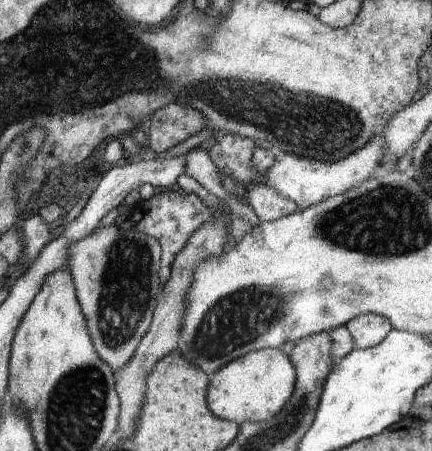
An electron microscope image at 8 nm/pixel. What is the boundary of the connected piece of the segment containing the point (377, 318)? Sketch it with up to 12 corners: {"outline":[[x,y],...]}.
{"outline":[[374,313],[354,317],[344,326],[357,348],[380,344],[394,328]]}

